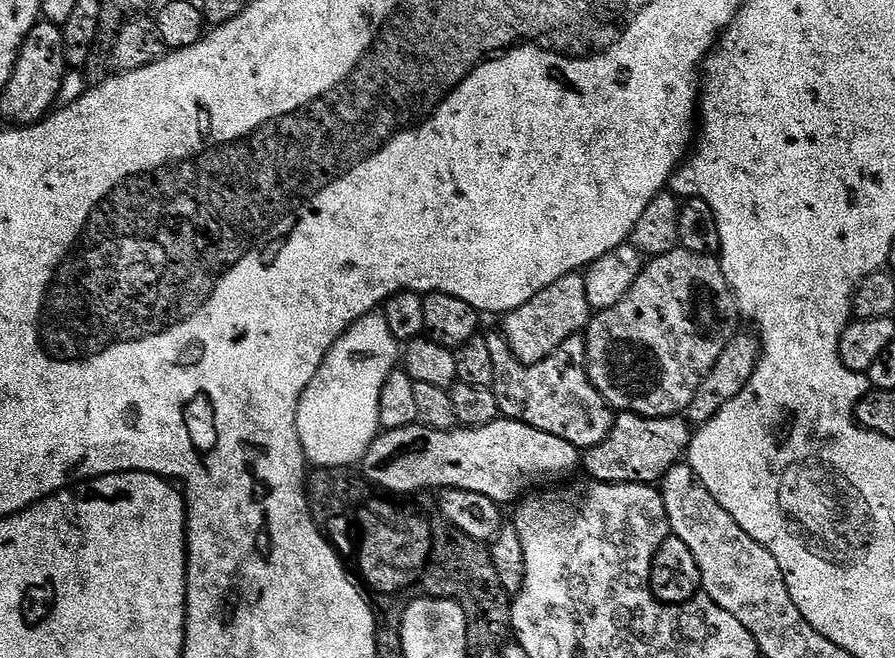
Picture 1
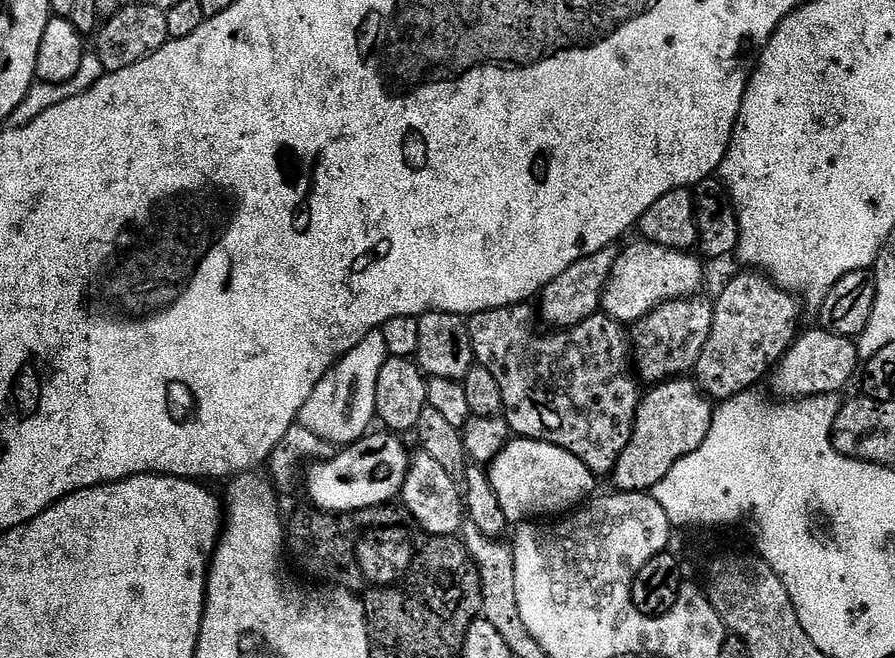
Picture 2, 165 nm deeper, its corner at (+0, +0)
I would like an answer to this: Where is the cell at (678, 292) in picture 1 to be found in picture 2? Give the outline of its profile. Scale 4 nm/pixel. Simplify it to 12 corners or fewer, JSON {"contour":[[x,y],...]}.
{"contour":[[673,298],[636,321],[645,385],[691,373],[713,301]]}

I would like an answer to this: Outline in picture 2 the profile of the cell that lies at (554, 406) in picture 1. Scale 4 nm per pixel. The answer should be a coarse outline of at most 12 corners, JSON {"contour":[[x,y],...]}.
{"contour":[[603,314],[467,321],[517,437],[611,473],[642,392]]}

